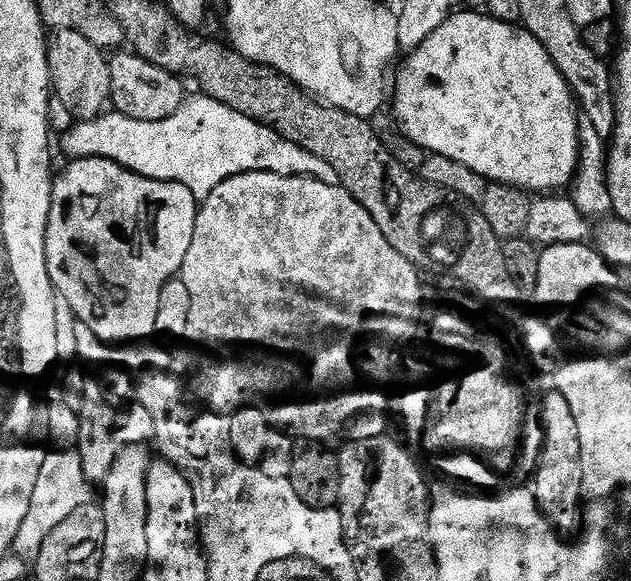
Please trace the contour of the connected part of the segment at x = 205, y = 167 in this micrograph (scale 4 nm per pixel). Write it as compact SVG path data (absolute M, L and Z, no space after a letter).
M201 93L186 97L176 113L162 121L136 121L117 113L103 113L97 119L83 119L70 126L74 127L67 129L62 147L71 160L100 157L116 161L137 175L184 185L199 201L208 198L216 185L249 171L303 175L309 179L330 171L328 161Z

